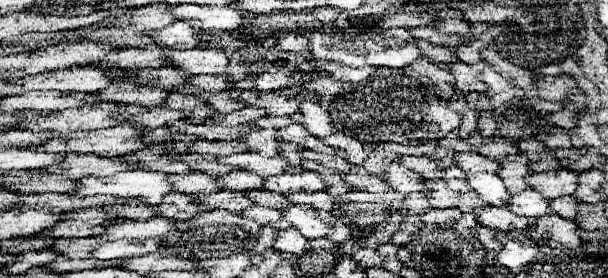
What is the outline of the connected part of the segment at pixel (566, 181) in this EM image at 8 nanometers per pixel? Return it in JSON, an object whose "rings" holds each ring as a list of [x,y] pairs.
{"rings":[[[557,169],[557,171],[543,171],[543,173],[531,173],[527,177],[527,183],[543,193],[547,199],[557,199],[563,195],[573,195],[577,189],[577,173],[571,169]]]}

